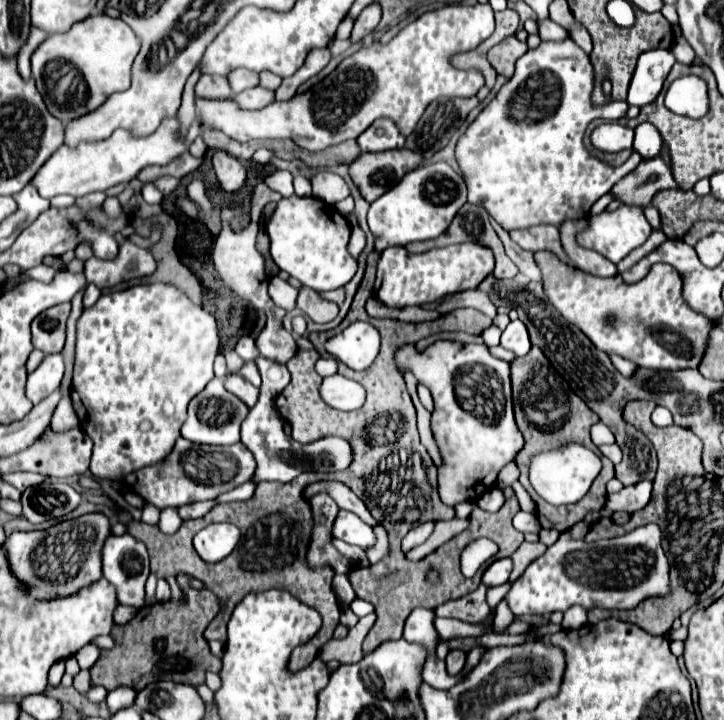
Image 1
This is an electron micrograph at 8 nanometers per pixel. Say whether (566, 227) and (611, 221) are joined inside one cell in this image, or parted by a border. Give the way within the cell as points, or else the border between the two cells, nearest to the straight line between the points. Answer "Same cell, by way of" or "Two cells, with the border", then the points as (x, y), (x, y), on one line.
Two cells, with the border (588, 218), (589, 224), (587, 224), (587, 228), (576, 234), (577, 242), (586, 249), (597, 251), (600, 255), (603, 255), (617, 265)

